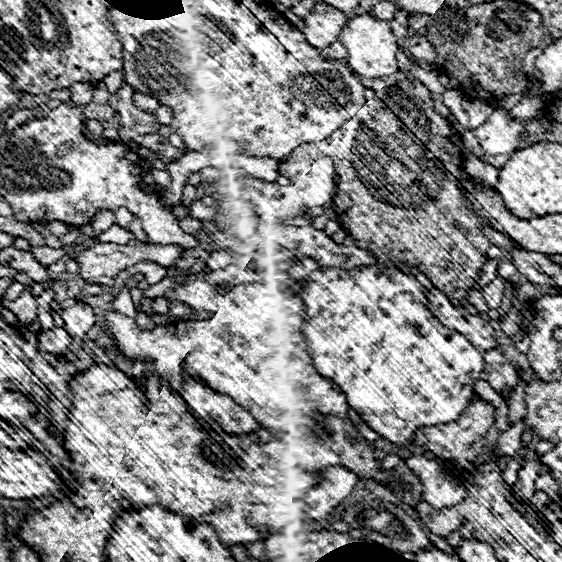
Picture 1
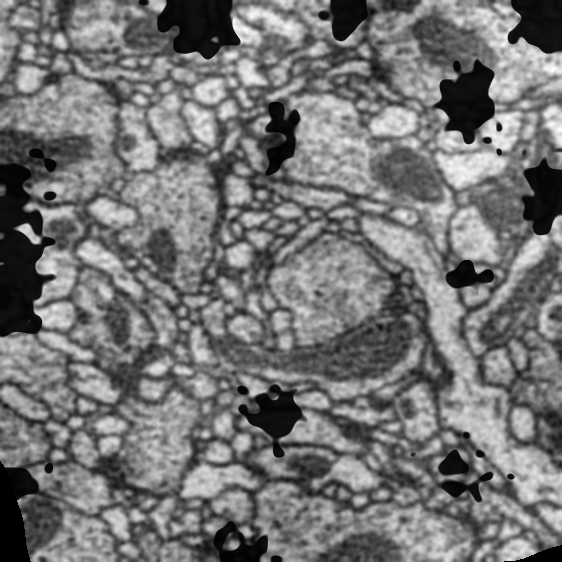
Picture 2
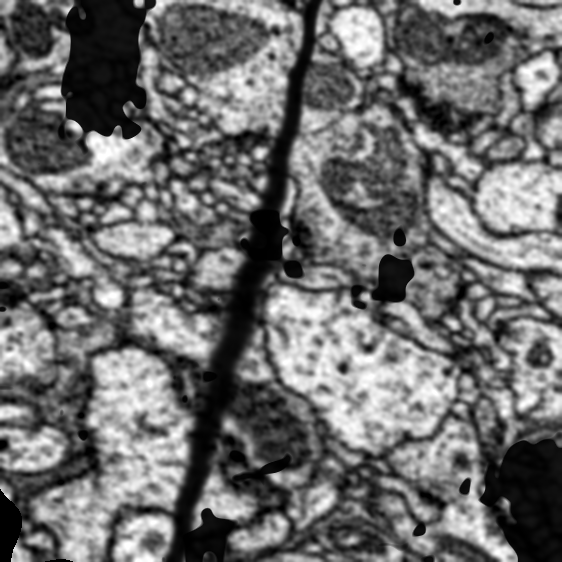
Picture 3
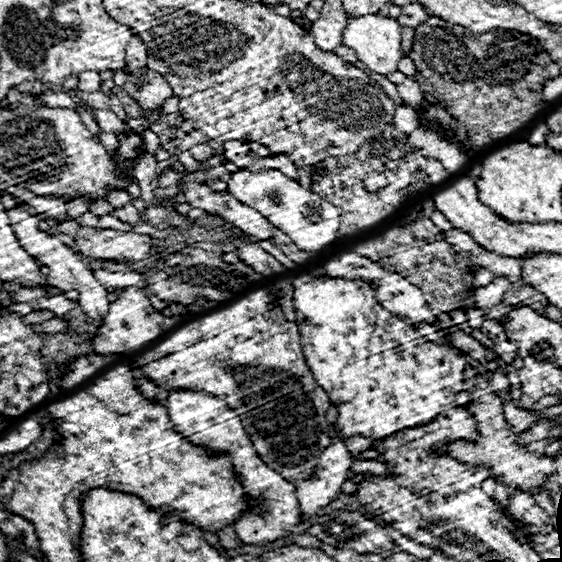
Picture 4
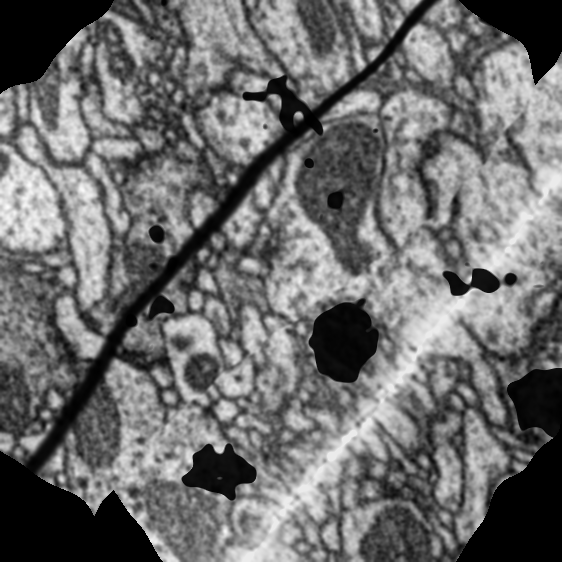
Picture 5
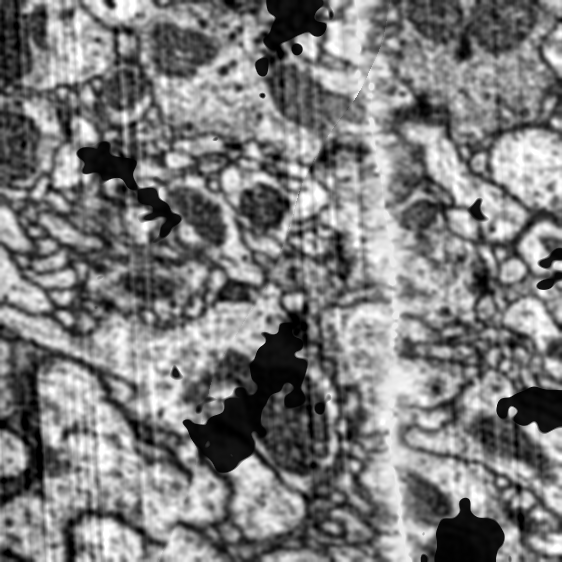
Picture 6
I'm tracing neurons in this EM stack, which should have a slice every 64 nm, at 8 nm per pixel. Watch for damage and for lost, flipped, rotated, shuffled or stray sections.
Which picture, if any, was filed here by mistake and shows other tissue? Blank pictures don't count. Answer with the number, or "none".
2

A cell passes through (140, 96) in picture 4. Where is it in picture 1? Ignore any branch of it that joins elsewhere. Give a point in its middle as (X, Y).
(147, 104)

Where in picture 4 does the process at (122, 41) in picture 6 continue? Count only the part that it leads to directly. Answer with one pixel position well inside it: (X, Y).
(137, 52)

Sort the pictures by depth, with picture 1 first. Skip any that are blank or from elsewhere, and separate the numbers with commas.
1, 3, 4, 5, 6

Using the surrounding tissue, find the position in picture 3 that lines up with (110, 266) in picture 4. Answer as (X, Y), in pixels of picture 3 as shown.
(124, 257)

